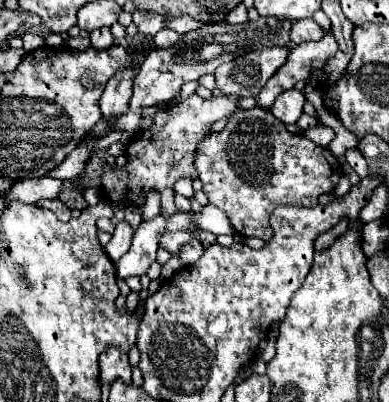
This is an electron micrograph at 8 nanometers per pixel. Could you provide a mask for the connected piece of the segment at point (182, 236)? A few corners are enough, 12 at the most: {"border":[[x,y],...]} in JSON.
{"border":[[197,226],[175,232],[165,230],[159,246],[177,256],[187,242],[195,240]]}

